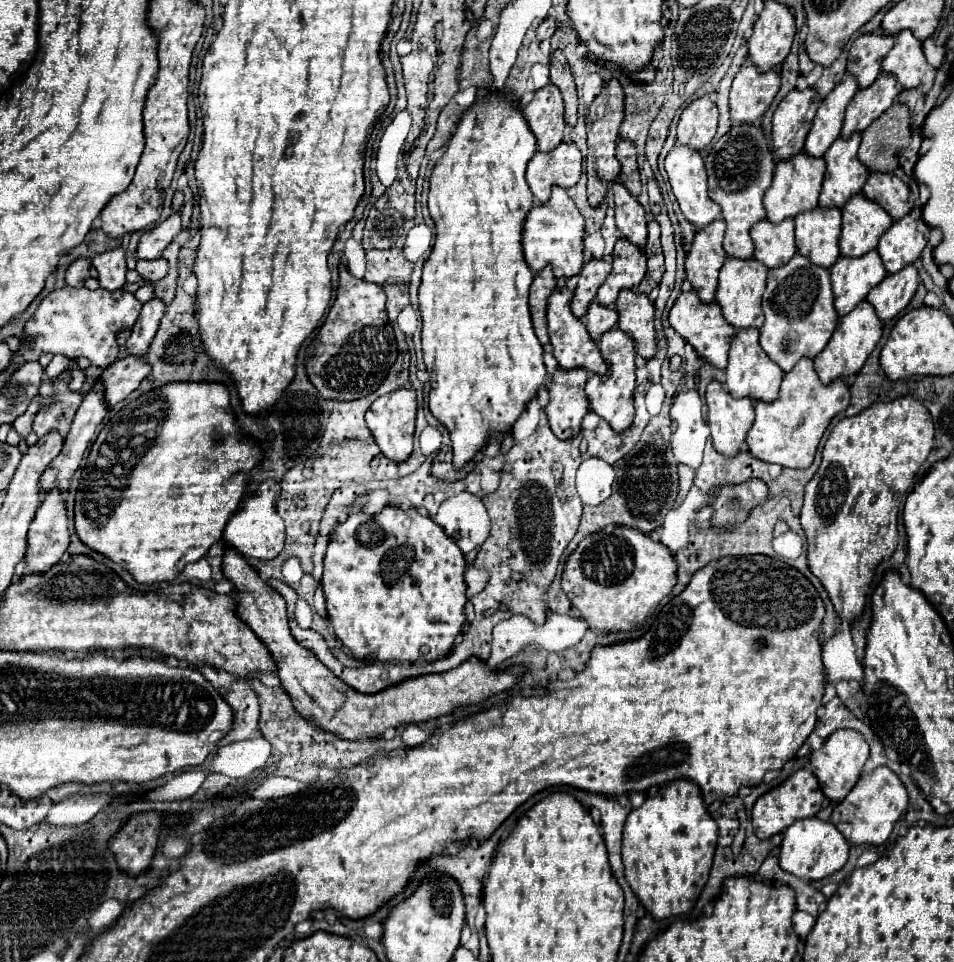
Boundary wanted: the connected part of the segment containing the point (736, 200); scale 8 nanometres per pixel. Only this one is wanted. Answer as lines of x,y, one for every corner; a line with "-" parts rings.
734,124
710,150
706,158
710,198
722,208
722,216
728,224
724,236
724,250
728,256
750,258
754,244
750,238
750,226
764,218
764,194
772,184
774,160
768,138
758,124

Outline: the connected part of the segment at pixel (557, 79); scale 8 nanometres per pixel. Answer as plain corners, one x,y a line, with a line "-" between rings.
564,64
560,70
550,70
550,80
556,84
562,92
564,106
566,106
566,124
574,126
576,124
576,108
578,108
578,98
576,98
576,84
574,76
568,64

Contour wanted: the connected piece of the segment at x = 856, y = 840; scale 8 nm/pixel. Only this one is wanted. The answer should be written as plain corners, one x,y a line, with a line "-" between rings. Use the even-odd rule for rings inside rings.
880,766
872,772
870,778
860,778
850,794
834,808
830,822
844,834
850,844
884,844
908,806
908,794
900,778
886,766

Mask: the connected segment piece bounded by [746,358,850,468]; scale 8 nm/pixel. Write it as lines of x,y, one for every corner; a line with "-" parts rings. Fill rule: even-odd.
810,358
798,360
798,364
790,372
784,374
776,402
754,406
756,420
746,436
748,450
762,462
774,462
774,464
780,464
786,468
808,468
814,460
814,454
818,450
818,442
820,442
822,434
826,432
830,420
838,412
844,412
848,408
848,404
850,404
850,386
844,382
844,378
836,378
834,382
824,384
822,380
818,380
818,374
816,374

